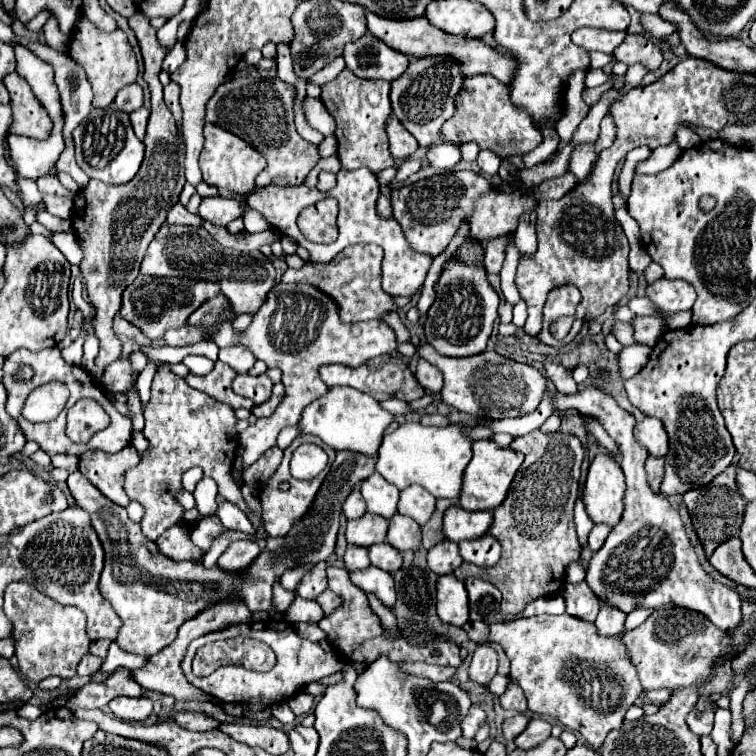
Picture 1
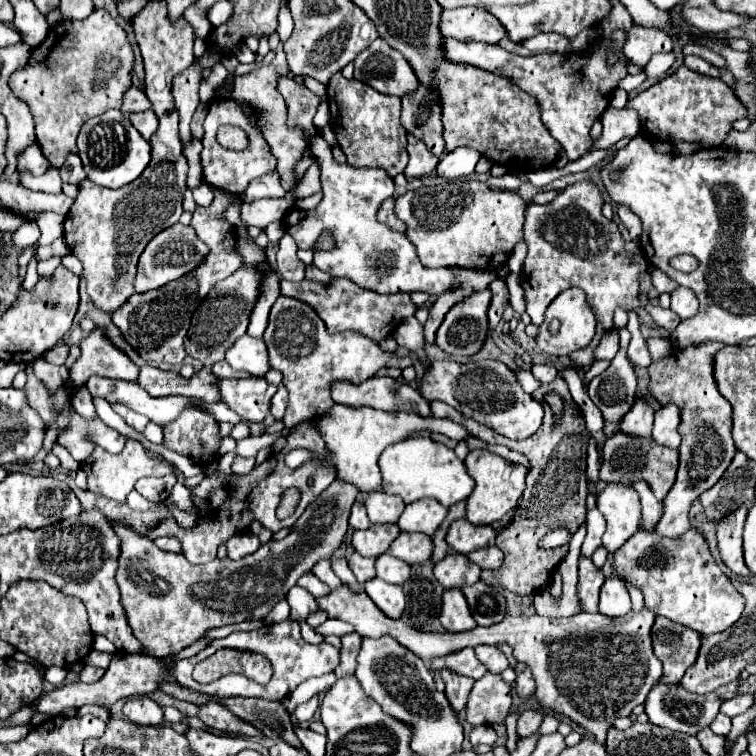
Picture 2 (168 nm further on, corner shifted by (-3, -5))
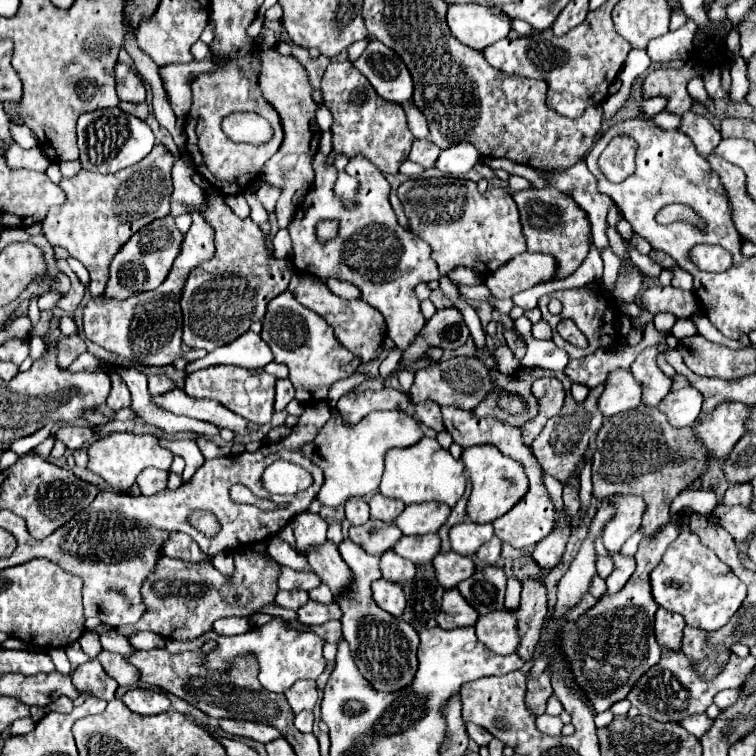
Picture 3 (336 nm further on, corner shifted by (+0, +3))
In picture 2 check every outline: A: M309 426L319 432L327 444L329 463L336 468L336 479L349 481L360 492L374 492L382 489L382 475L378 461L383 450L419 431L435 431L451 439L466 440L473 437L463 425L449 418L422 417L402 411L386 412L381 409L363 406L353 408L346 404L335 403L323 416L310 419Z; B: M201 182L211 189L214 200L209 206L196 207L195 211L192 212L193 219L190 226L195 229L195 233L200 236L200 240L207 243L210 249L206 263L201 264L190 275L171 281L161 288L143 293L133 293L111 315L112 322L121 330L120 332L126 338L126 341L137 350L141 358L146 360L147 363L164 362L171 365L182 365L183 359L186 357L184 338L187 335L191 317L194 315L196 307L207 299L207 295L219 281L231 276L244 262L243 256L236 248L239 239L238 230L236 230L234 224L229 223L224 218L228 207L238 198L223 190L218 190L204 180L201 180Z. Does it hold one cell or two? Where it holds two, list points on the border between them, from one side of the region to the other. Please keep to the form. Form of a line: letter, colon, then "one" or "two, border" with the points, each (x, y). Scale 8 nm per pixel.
A: one
B: one

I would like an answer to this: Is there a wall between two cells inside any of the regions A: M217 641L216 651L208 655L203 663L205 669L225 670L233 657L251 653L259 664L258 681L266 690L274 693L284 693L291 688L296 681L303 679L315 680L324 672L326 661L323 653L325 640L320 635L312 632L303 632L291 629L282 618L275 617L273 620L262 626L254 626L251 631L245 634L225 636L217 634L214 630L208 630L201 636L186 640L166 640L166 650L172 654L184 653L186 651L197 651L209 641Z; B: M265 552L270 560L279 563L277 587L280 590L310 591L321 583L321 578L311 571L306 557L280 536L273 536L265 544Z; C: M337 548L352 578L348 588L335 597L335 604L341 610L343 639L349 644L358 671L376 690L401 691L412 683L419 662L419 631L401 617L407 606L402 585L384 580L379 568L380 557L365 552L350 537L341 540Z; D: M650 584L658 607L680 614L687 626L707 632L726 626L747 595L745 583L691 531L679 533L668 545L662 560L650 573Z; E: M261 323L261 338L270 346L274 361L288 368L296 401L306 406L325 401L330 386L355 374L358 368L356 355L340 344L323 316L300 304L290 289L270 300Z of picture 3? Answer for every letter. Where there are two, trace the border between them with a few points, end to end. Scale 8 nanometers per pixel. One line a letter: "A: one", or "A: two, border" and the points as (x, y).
A: one
B: two, border (279, 565), (288, 565), (299, 570), (310, 571)
C: two, border (382, 577), (376, 579), (370, 585), (371, 596), (380, 607), (396, 617), (401, 617)
D: one
E: one

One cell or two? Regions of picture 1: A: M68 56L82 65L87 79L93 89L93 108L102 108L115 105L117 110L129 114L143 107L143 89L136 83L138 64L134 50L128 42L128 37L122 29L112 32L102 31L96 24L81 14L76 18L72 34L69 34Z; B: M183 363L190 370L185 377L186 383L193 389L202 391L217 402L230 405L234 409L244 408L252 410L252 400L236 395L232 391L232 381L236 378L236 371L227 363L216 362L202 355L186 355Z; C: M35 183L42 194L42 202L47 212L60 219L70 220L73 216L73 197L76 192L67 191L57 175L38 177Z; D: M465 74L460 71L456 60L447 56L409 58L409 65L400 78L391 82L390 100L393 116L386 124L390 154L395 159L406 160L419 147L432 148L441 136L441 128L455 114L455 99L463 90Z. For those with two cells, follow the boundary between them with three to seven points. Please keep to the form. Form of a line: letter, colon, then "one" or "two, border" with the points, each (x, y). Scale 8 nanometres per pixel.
A: two, border (134, 82), (127, 83), (115, 95), (112, 101), (113, 104)
B: two, border (215, 362), (212, 368), (204, 374), (190, 373)
C: two, border (42, 194), (51, 193), (72, 198)
D: two, border (393, 116), (415, 138), (419, 146)

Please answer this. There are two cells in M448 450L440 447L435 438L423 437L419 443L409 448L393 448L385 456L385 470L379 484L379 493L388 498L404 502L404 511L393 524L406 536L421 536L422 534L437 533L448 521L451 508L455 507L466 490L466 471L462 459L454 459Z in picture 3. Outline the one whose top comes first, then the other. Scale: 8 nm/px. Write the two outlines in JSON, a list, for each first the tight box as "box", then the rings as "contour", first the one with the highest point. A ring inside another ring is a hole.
[{"box":[379,437,466,507],"contour":[[[423,437],[409,448],[393,448],[385,456],[385,470],[379,484],[379,493],[401,500],[404,505],[428,501],[455,507],[466,490],[466,471],[462,459],[454,459],[448,450],[440,447],[435,438]]]},{"box":[393,501,451,536],"contour":[[[435,501],[405,505],[393,524],[406,536],[421,536],[440,531],[450,514],[451,509],[447,504]]]}]

